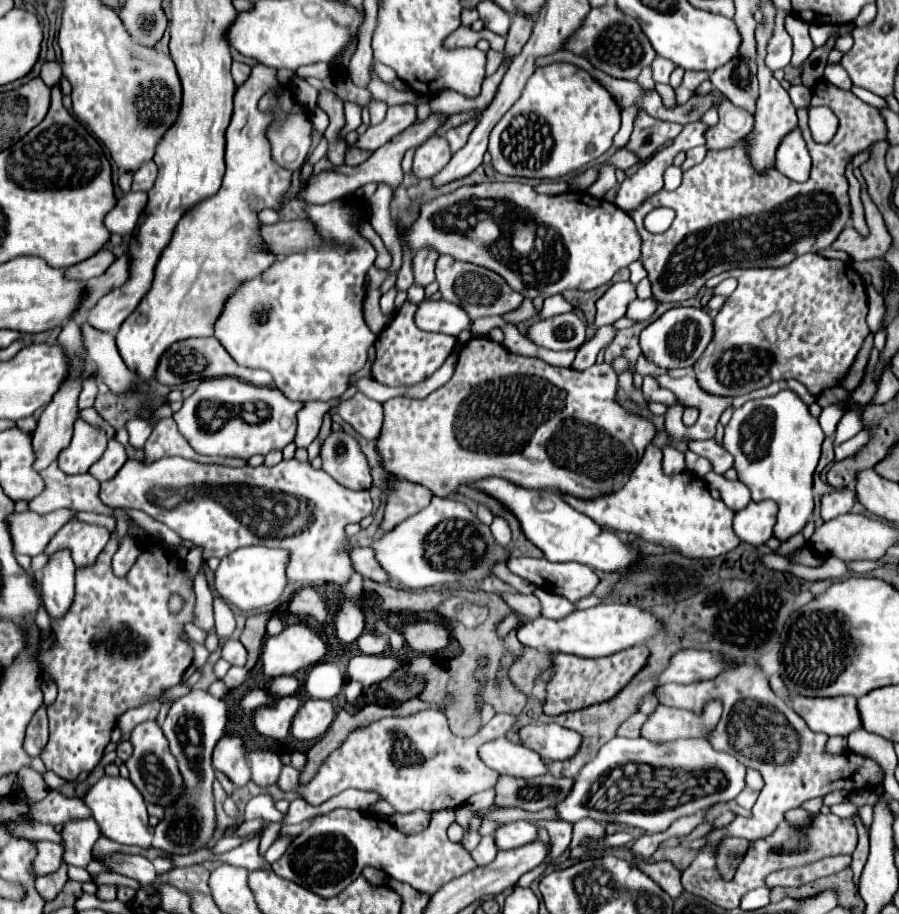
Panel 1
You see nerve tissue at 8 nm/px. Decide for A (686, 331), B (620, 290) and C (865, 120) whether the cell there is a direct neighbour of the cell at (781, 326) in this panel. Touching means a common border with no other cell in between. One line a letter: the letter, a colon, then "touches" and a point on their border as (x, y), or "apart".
A: touches (707, 345)
B: apart
C: touches (771, 267)

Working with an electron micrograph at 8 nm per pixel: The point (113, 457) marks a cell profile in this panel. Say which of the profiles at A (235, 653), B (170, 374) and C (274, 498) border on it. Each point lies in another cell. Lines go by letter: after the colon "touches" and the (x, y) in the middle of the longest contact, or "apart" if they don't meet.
A: apart
B: apart
C: touches (116, 472)

